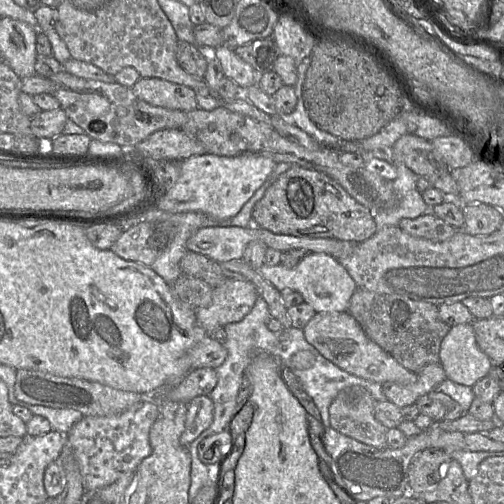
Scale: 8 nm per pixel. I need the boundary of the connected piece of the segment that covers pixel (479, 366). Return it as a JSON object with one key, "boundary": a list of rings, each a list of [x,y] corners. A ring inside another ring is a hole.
{"boundary":[[[472,324],[452,326],[440,345],[440,364],[453,382],[473,387],[492,368],[490,358],[479,348]]]}

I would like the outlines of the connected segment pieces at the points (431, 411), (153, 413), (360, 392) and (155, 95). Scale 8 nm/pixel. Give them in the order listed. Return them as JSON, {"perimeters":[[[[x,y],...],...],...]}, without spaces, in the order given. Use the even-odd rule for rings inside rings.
{"perimeters":[[[[438,390],[419,397],[415,404],[420,413],[430,417],[434,423],[454,421],[465,413],[455,400]]],[[[145,398],[137,406],[120,414],[95,417],[83,416],[66,434],[82,477],[85,491],[108,486],[128,472],[136,471],[151,453],[149,432],[159,414],[159,405]]],[[[361,386],[342,389],[329,407],[330,426],[337,432],[377,449],[387,447],[388,428],[374,416],[376,400]]],[[[140,78],[131,88],[137,98],[153,106],[192,111],[198,108],[196,92],[187,86],[160,78]]]]}

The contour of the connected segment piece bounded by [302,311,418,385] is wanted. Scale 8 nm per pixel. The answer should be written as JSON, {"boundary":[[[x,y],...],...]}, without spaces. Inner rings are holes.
{"boundary":[[[347,311],[316,313],[302,330],[306,341],[326,360],[351,375],[380,384],[395,382],[402,385],[414,383],[418,378],[417,373],[403,367],[373,342]]]}

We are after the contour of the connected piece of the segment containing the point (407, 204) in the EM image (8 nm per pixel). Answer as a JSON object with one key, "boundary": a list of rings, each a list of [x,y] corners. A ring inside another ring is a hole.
{"boundary":[[[392,157],[392,163],[397,168],[397,178],[393,181],[393,189],[397,196],[397,205],[391,208],[373,212],[375,224],[396,226],[402,219],[415,219],[430,211],[422,195],[416,189],[419,178],[405,164]]]}

